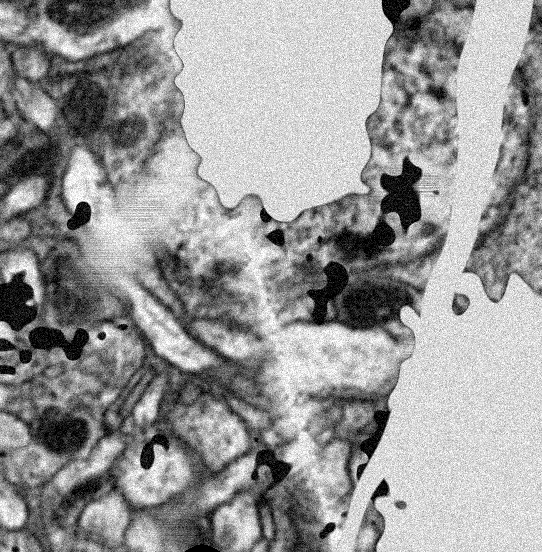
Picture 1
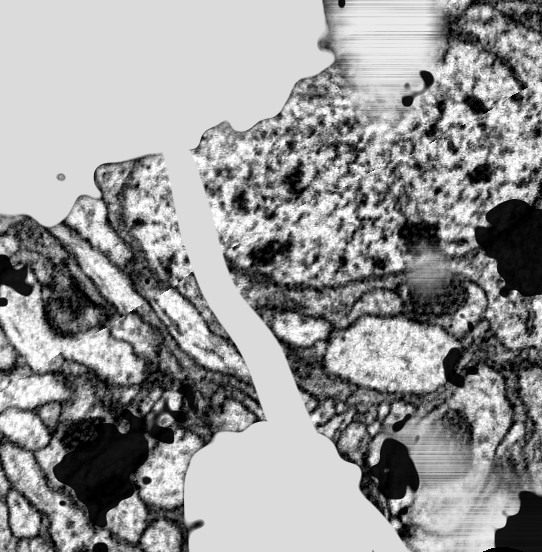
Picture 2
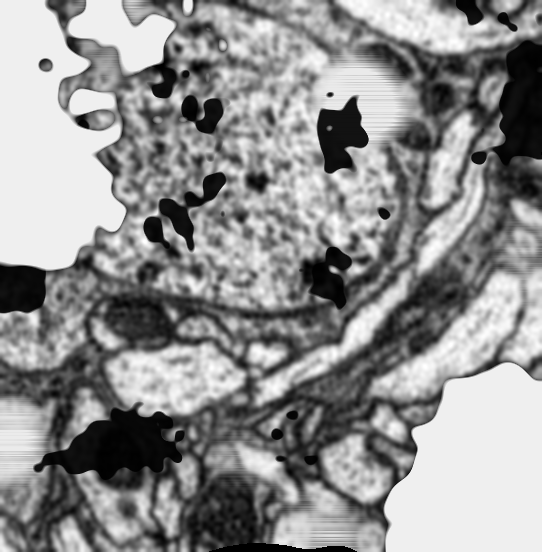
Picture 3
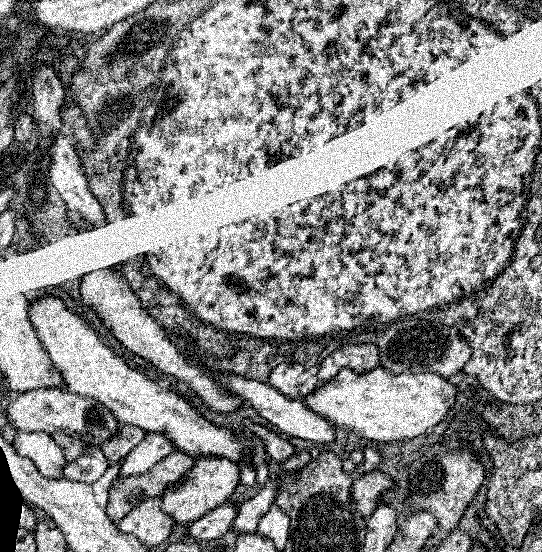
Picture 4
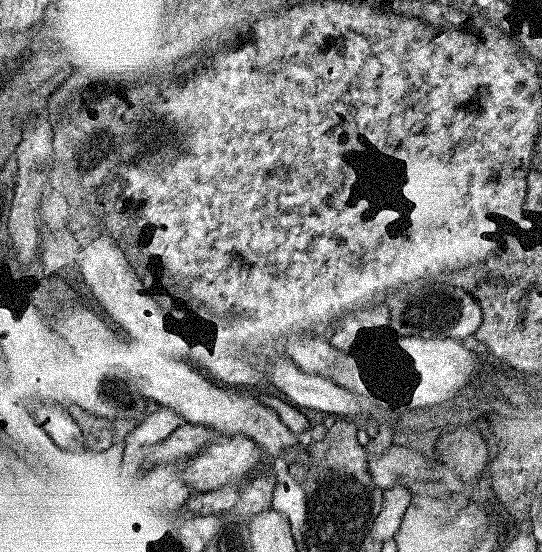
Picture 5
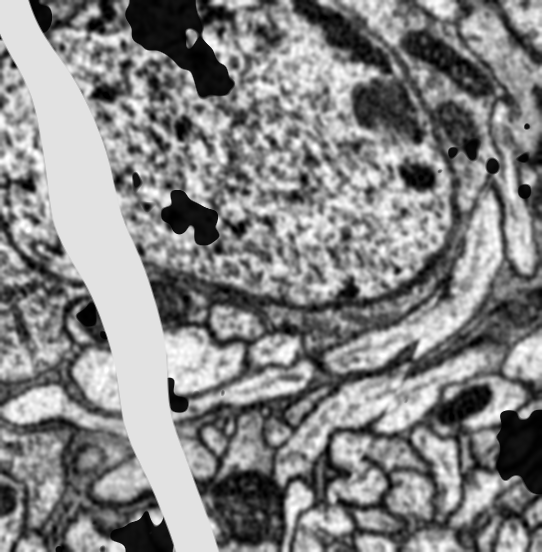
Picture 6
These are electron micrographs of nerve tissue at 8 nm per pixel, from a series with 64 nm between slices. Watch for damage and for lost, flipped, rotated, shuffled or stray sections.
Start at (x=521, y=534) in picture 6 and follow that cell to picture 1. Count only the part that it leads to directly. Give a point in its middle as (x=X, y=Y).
(x=11, y=508)

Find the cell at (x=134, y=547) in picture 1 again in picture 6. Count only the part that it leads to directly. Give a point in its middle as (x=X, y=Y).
(x=379, y=550)

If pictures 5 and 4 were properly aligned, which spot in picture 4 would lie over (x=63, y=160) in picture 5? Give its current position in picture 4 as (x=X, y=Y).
(x=76, y=129)

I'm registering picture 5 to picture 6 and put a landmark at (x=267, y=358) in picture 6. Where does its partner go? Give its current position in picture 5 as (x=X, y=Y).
(x=330, y=370)

